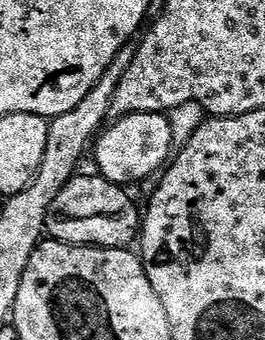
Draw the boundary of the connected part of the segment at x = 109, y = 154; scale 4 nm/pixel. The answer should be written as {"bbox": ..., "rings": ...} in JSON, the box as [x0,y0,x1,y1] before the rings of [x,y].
{"bbox":[94,113,174,184],"rings":[[[164,113],[140,115],[140,121],[138,121],[138,115],[126,115],[122,119],[122,125],[113,122],[109,126],[109,131],[106,131],[95,140],[94,151],[96,147],[96,163],[100,166],[97,167],[99,174],[112,183],[138,184],[148,174],[161,170],[169,162],[174,151],[168,117]]]}

